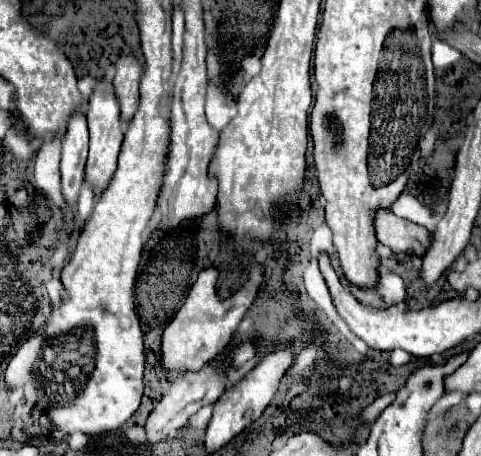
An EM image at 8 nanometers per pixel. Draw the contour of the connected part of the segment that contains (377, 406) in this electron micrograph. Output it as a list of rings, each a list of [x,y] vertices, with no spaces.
[[[394,394],[380,396],[376,402],[372,402],[372,404],[362,412],[362,420],[366,420],[366,422],[376,422],[376,418],[380,416],[380,412],[390,404],[392,398],[394,398]]]

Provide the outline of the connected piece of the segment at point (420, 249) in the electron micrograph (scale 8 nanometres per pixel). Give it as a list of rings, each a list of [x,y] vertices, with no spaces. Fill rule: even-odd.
[[[380,208],[374,214],[374,232],[376,232],[376,240],[392,248],[392,252],[396,254],[414,252],[422,256],[432,240],[432,234],[424,226],[398,218],[392,214],[392,210],[384,210],[384,208]]]

